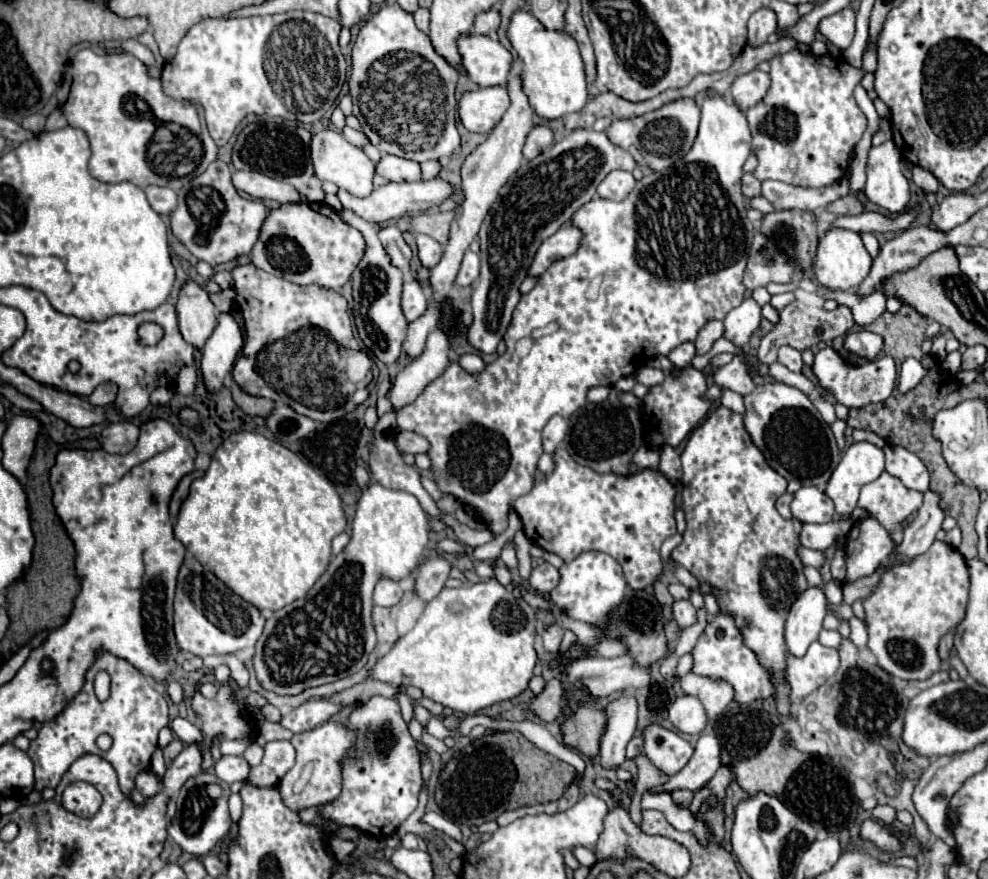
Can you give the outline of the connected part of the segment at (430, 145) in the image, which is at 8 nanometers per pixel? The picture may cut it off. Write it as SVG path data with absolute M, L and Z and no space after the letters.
M384 4L374 16L370 16L362 24L352 46L352 74L348 86L354 102L352 114L360 120L362 132L380 152L416 162L450 158L454 150L460 148L454 98L456 82L458 72L434 52L430 38L416 28L412 14L404 12L398 4Z

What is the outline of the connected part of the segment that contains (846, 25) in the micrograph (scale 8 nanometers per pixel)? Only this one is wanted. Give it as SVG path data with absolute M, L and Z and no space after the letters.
M844 8L844 10L840 10L832 16L822 18L818 30L836 48L846 50L852 44L852 38L854 38L854 10Z

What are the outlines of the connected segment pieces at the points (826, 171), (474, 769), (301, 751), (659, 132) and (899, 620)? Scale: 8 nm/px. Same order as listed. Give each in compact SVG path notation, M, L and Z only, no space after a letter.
M798 50L786 52L770 60L770 90L766 98L746 112L752 130L752 150L758 158L758 168L754 176L758 180L780 180L802 188L822 188L832 186L844 176L850 164L850 156L858 140L866 130L866 116L854 100L854 88L860 84L866 72L850 66L846 60L836 60L832 56L812 56L800 54Z
M492 732L454 754L444 766L436 790L442 792L438 800L446 818L456 824L480 826L506 810L558 800L574 776L576 770L570 764L542 752L520 732Z
M326 722L310 732L296 734L292 738L292 746L296 748L296 766L278 784L282 802L290 810L302 812L310 806L320 806L334 800L340 794L342 784L340 760L352 748L352 744L354 744L354 732L348 730L344 724L336 722Z
M684 98L670 102L662 106L660 110L648 112L644 116L632 118L632 120L616 120L608 130L606 136L610 138L612 144L624 148L630 152L638 166L648 166L656 172L670 168L676 160L680 160L688 150L692 148L696 134L698 134L698 122L700 122L700 108L694 100Z
M940 540L910 564L888 570L878 590L864 602L868 648L878 664L902 680L928 680L934 672L950 670L950 664L938 656L938 642L940 636L962 622L968 586L970 576L964 556Z

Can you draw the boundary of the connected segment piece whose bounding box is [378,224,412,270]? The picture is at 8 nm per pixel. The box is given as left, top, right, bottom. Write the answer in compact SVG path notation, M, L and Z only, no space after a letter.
M388 224L388 226L380 228L378 236L380 236L380 242L382 242L386 254L390 256L392 266L396 266L396 268L400 268L400 270L406 270L408 264L410 264L412 252L410 252L408 244L404 242L402 232L400 232L394 224Z

